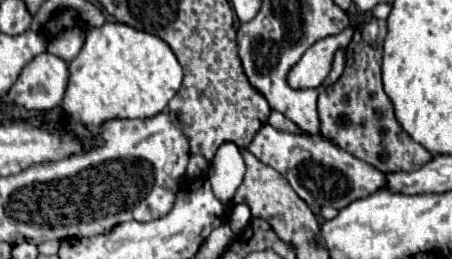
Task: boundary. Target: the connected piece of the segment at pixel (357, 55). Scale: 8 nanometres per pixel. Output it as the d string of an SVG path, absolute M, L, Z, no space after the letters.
M373 17L355 29L353 39L347 47L347 63L341 79L319 95L319 131L323 137L329 137L333 143L337 143L343 151L367 161L381 173L413 171L421 169L427 161L431 161L433 153L429 153L423 145L415 143L403 131L403 127L395 119L393 103L383 91L381 55L385 35L385 19Z

